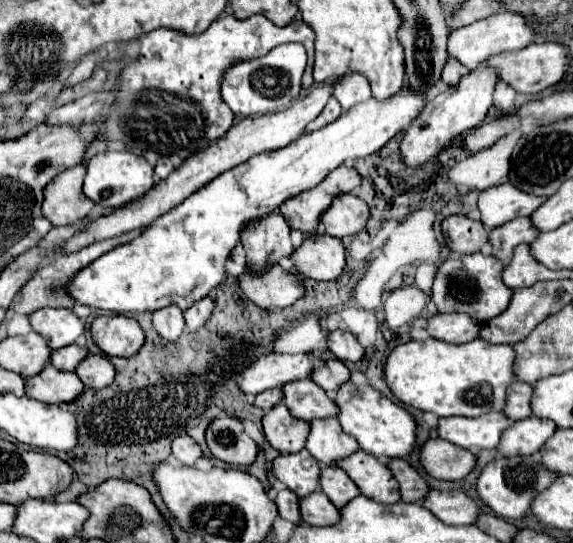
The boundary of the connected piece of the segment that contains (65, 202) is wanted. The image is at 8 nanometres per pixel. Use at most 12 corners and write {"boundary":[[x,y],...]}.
{"boundary":[[74,166],[44,190],[42,214],[54,226],[86,218],[86,168]]}

